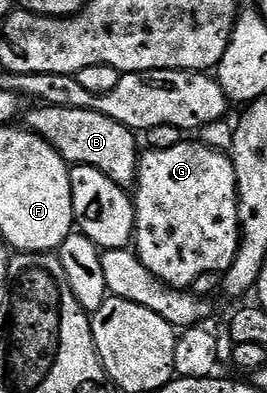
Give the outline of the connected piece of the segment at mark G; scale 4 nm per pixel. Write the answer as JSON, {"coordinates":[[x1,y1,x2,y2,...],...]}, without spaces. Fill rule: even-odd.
{"coordinates":[[184,141,164,151,147,149,140,154,133,184,133,251,161,282,187,289,197,277,224,273,233,265,240,242,239,218,233,206,234,182,228,156,199,141]]}

